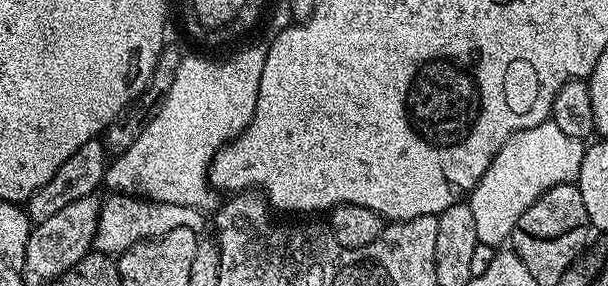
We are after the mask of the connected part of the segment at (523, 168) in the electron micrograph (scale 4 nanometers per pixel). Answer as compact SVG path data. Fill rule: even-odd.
M553 119L531 126L527 130L512 132L503 142L499 154L487 166L487 174L468 193L467 203L475 217L477 243L500 244L510 239L513 228L519 222L523 210L538 200L551 186L574 183L583 166L586 145L575 138L567 138Z

